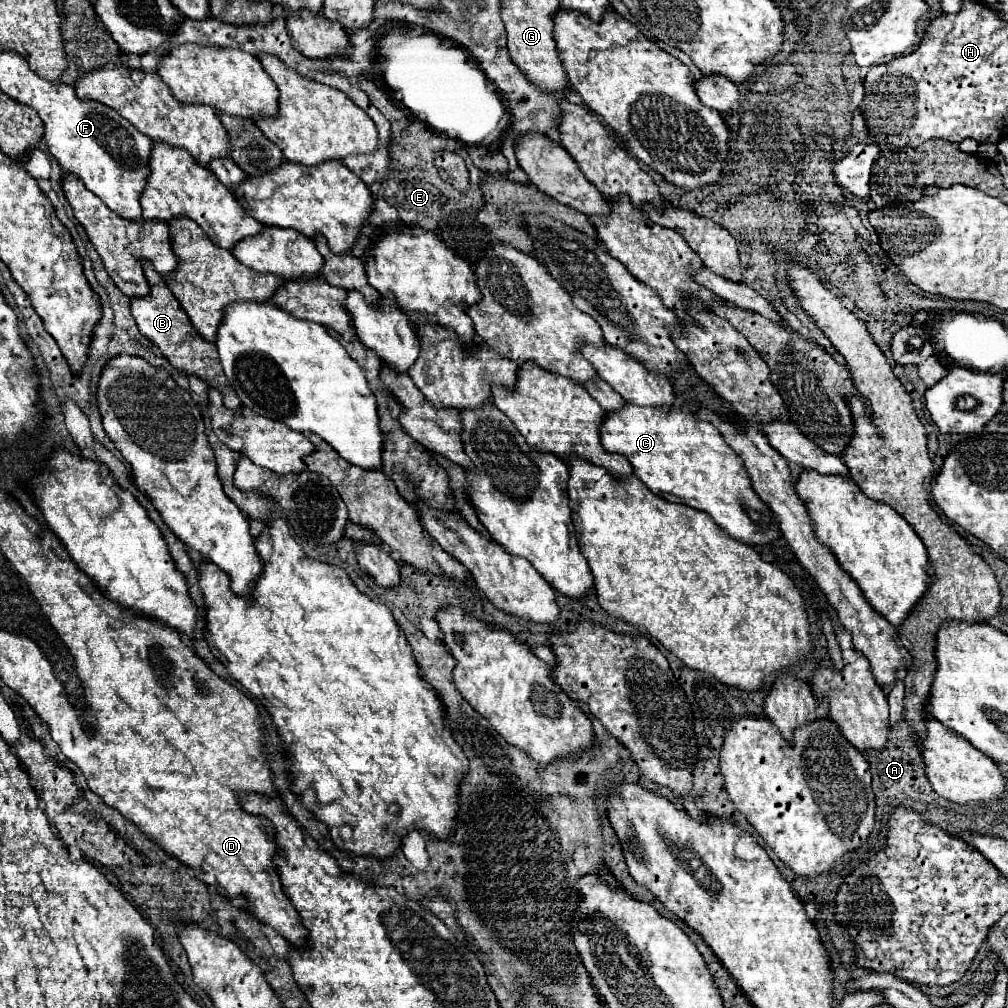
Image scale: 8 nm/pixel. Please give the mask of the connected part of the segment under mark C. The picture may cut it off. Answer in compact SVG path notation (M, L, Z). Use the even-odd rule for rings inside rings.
M624 405L620 411L612 411L612 413L606 415L606 419L604 419L604 423L602 423L602 429L600 429L600 439L602 439L602 447L604 447L608 453L622 453L622 455L626 455L626 459L628 459L628 461L632 463L632 467L634 467L634 475L636 475L636 477L638 477L638 479L640 479L640 481L642 481L652 493L664 497L664 499L670 501L670 503L682 503L682 505L688 505L688 507L694 507L694 509L700 509L700 511L708 513L708 515L712 517L712 521L714 521L722 531L726 531L732 539L736 537L736 541L742 541L742 543L752 545L752 547L768 547L768 545L772 545L774 541L778 541L778 539L782 537L780 525L776 523L776 515L772 515L772 511L768 511L766 503L760 501L758 495L752 491L752 485L750 485L748 473L744 471L744 465L740 463L740 457L738 457L738 455L726 445L726 441L722 439L722 435L718 433L716 427L712 427L712 425L706 423L706 421L696 419L690 411L680 409L680 407L672 407L670 411L666 411L666 409L654 409L654 407L628 407L628 405ZM748 509L760 513L760 521L758 521L758 523L750 519Z

